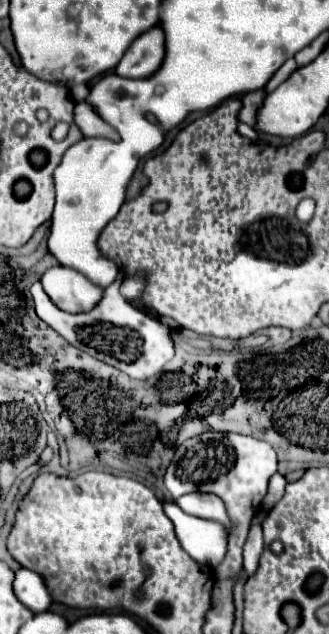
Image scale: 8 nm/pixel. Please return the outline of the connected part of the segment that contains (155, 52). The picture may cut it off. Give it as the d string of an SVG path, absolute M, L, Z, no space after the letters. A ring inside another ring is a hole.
M154 26L132 42L128 52L116 66L116 74L124 78L150 78L162 66L164 54L164 30Z

